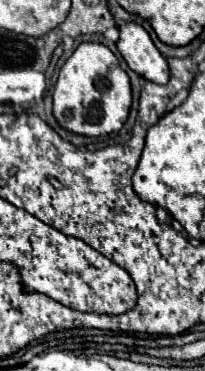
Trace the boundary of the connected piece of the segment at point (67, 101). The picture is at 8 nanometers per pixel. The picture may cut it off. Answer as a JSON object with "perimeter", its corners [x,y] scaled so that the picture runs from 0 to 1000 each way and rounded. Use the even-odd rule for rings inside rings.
{"perimeter":[[[390,116],[341,159],[293,181],[254,272],[254,305],[302,348],[420,369],[566,358],[615,332],[644,283],[634,213],[517,121]]]}

